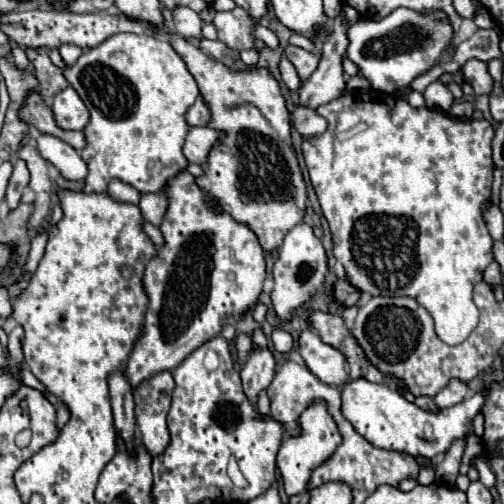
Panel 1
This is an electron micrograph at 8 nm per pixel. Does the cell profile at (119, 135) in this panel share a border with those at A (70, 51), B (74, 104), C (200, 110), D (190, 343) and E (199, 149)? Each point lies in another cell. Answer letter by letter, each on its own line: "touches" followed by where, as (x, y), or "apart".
A: touches (64, 60)
B: touches (82, 102)
C: touches (186, 111)
D: touches (174, 176)
E: touches (183, 144)

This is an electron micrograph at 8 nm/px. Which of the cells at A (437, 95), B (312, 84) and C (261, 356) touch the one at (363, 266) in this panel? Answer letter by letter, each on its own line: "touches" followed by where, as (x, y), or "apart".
A: touches (436, 110)
B: touches (330, 101)
C: apart

